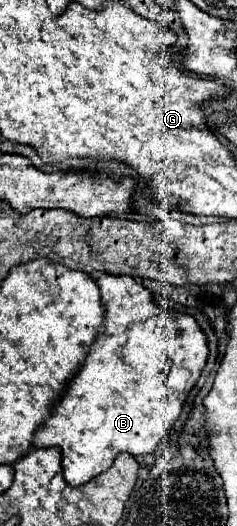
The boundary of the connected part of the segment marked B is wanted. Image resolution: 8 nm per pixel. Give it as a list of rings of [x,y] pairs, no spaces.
[[[98,273],[96,283],[106,307],[106,333],[102,331],[102,337],[96,337],[82,369],[70,381],[66,397],[60,399],[54,415],[38,429],[32,441],[34,447],[62,449],[64,479],[72,487],[84,485],[104,473],[120,453],[130,453],[134,457],[154,453],[178,421],[184,401],[208,359],[208,339],[192,315],[180,311],[166,313],[154,303],[152,293],[128,275]]]

